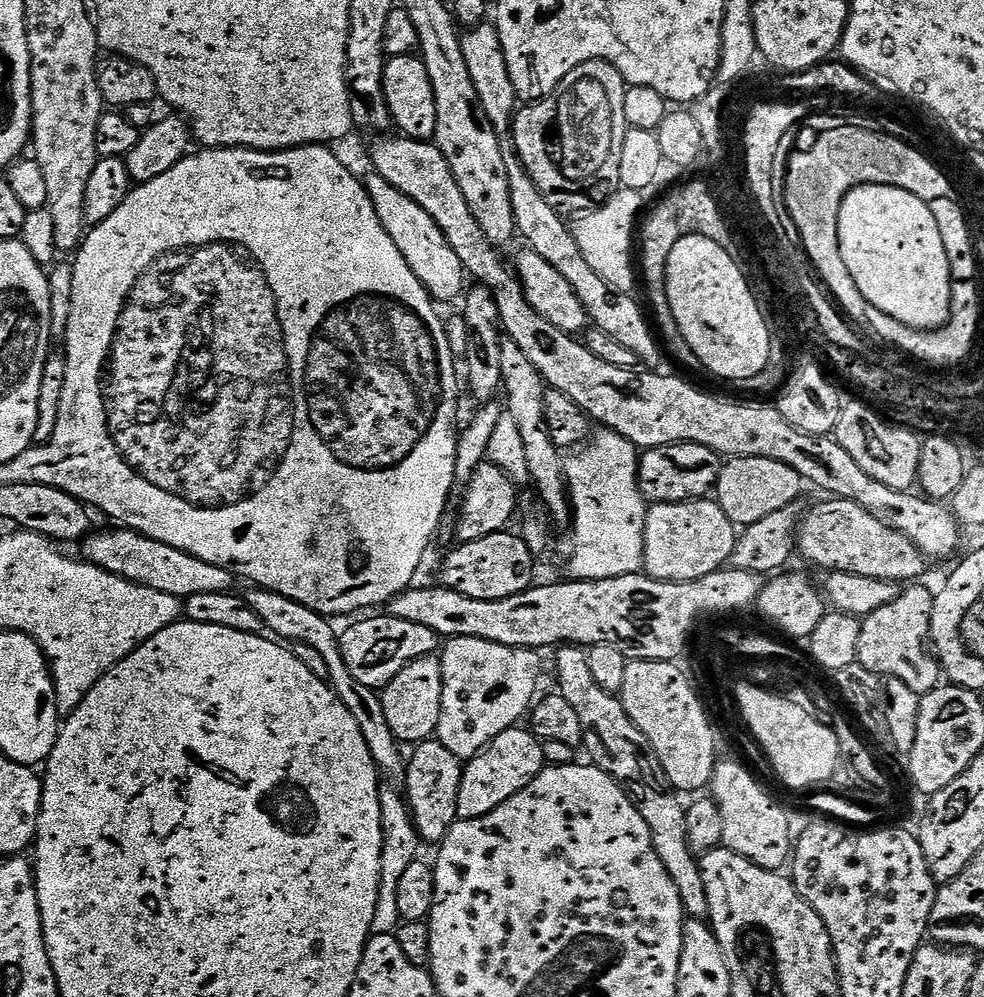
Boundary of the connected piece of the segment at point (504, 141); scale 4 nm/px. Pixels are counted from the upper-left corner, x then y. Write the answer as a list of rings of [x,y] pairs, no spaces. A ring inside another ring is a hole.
[[[485,22],[476,28],[471,28],[463,33],[460,45],[463,57],[470,61],[474,88],[478,93],[479,104],[487,116],[487,120],[494,126],[500,137],[502,158],[506,163],[507,180],[511,192],[511,206],[517,213],[522,208],[522,197],[530,194],[531,188],[527,186],[528,172],[525,171],[520,157],[516,153],[512,139],[507,135],[511,131],[513,118],[518,108],[518,97],[510,80],[509,67],[506,66],[505,52],[502,50],[500,35],[497,34],[495,25]]]

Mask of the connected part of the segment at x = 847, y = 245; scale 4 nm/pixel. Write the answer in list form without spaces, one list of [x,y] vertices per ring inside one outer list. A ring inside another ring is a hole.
[[[863,184],[846,194],[838,210],[838,242],[842,262],[846,262],[846,270],[850,270],[850,278],[854,278],[865,301],[885,312],[889,320],[897,320],[917,330],[941,328],[948,321],[950,298],[954,294],[950,260],[946,258],[946,246],[942,246],[943,233],[938,230],[937,213],[928,208],[931,208],[929,201],[906,190]]]

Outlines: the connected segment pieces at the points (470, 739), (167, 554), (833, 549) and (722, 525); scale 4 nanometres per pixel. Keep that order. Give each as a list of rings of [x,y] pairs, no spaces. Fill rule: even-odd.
[[[451,638],[443,645],[442,714],[435,739],[462,762],[477,756],[498,734],[517,727],[537,699],[540,660],[531,648],[511,648],[478,638]]]
[[[116,526],[113,529],[113,532],[93,531],[83,541],[82,556],[87,563],[115,576],[126,578],[135,584],[146,586],[150,590],[162,590],[162,594],[181,598],[194,594],[218,594],[233,591],[234,576],[229,569],[210,562],[202,562],[202,558],[194,558],[189,552],[183,552],[174,546],[166,546],[166,542],[151,540],[150,537],[123,526]]]
[[[828,498],[825,501],[825,504],[806,512],[799,525],[799,555],[801,552],[810,563],[817,564],[823,570],[849,572],[862,578],[893,582],[919,581],[916,579],[924,572],[926,558],[901,532],[886,527],[881,520],[854,502],[839,498]]]
[[[715,499],[652,504],[644,513],[643,571],[653,580],[673,580],[676,584],[697,580],[731,561],[737,535],[737,525],[726,518]]]

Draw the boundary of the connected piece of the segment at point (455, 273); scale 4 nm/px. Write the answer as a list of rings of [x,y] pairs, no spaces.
[[[375,174],[369,176],[366,187],[370,202],[378,214],[378,222],[382,222],[386,234],[394,238],[394,246],[398,246],[402,258],[406,258],[406,266],[414,270],[414,278],[422,282],[422,286],[432,296],[433,301],[452,300],[456,295],[459,297],[466,288],[466,283],[464,284],[466,273],[462,262],[458,262],[458,254],[454,254],[450,242],[446,242],[434,218],[430,218],[430,214],[426,214],[426,210],[422,210],[422,206],[418,206],[416,200],[402,194],[402,190],[390,186],[386,178]]]

